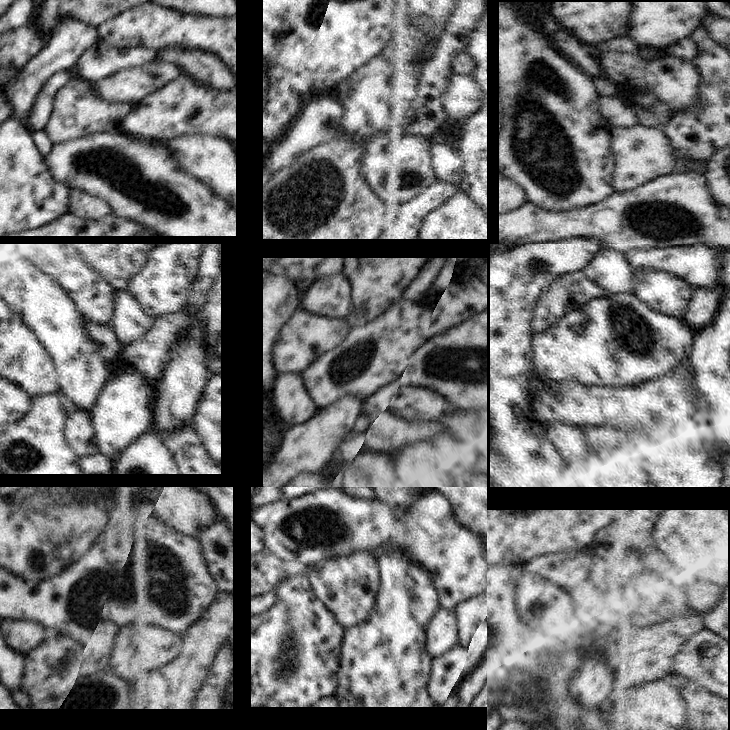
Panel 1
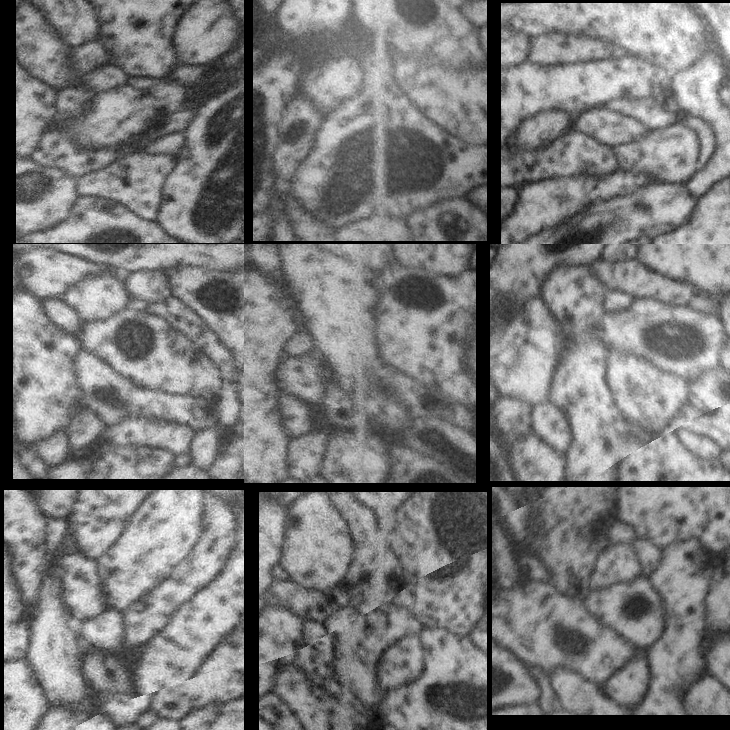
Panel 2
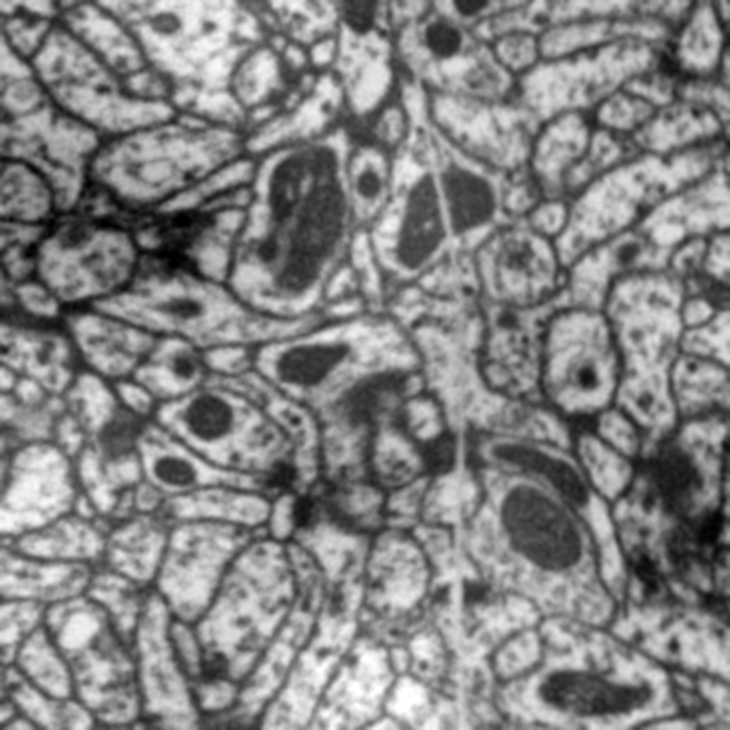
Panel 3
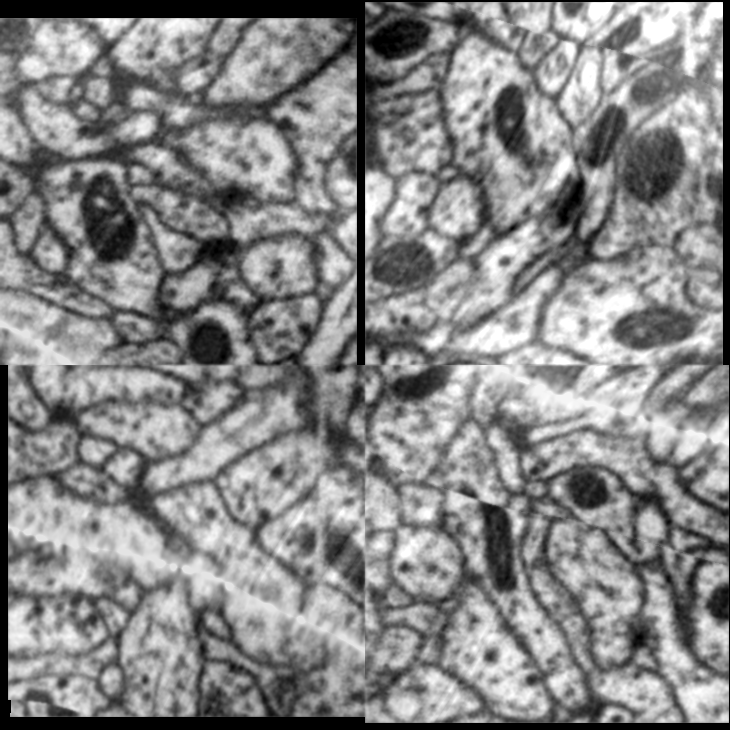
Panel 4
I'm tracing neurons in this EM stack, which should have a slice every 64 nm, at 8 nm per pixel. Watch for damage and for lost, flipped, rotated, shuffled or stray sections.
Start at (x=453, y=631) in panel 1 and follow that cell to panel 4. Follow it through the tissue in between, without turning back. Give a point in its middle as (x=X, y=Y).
(x=552, y=74)

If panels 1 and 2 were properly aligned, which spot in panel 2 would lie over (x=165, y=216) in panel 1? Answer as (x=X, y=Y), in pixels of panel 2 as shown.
(x=558, y=255)

